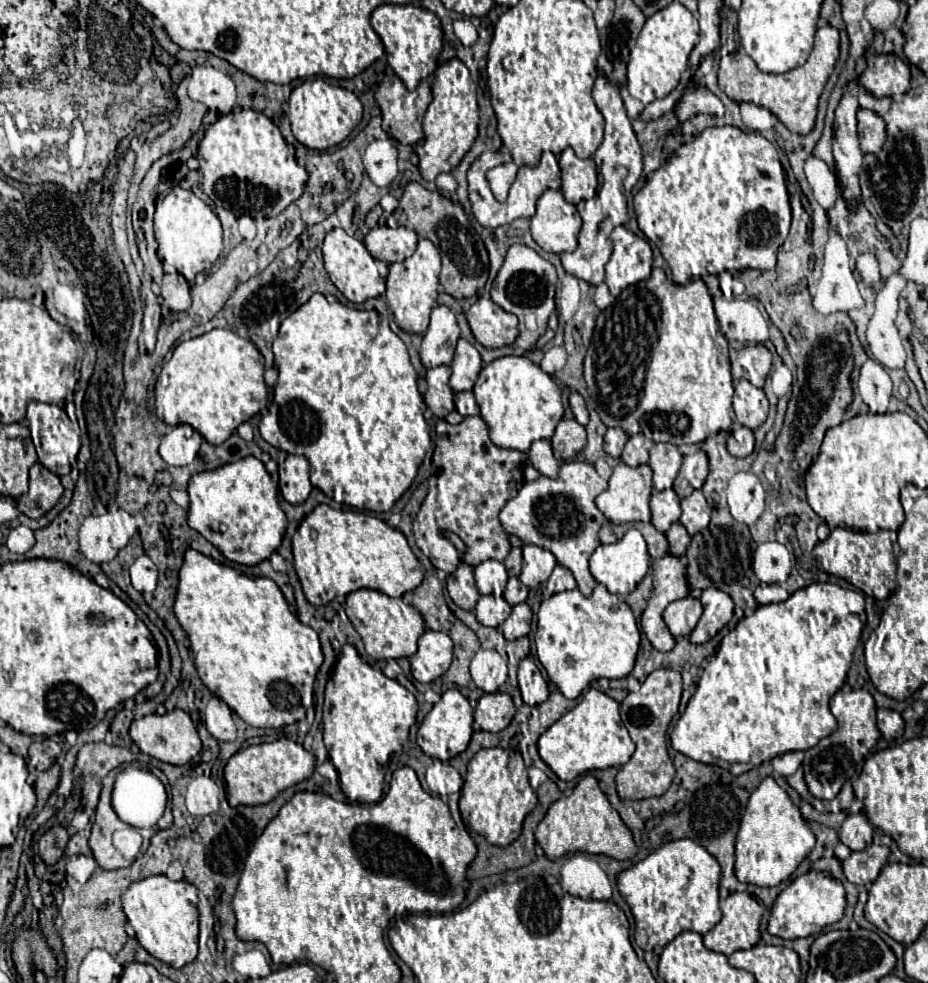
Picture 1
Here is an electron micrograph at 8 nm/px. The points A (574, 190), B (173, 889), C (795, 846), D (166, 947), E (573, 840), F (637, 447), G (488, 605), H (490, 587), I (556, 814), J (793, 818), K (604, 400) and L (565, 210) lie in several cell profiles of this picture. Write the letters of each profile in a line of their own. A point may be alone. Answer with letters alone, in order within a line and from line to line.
A
B D
C J
E I
F
G
H
K
L

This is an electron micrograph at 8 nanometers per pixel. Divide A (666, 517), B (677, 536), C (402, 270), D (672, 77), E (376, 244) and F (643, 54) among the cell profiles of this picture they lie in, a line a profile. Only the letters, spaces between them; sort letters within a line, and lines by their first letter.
A
B
C
D F
E

